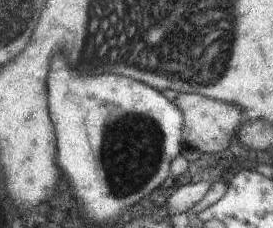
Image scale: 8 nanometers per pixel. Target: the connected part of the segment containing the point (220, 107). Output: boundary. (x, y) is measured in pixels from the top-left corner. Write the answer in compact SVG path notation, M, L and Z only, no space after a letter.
M180 93L174 102L184 113L183 137L184 145L187 148L197 147L202 154L210 155L225 149L226 152L229 151L229 143L231 143L229 139L233 137L233 129L237 127L239 119L241 119L239 107L199 95L198 93Z

